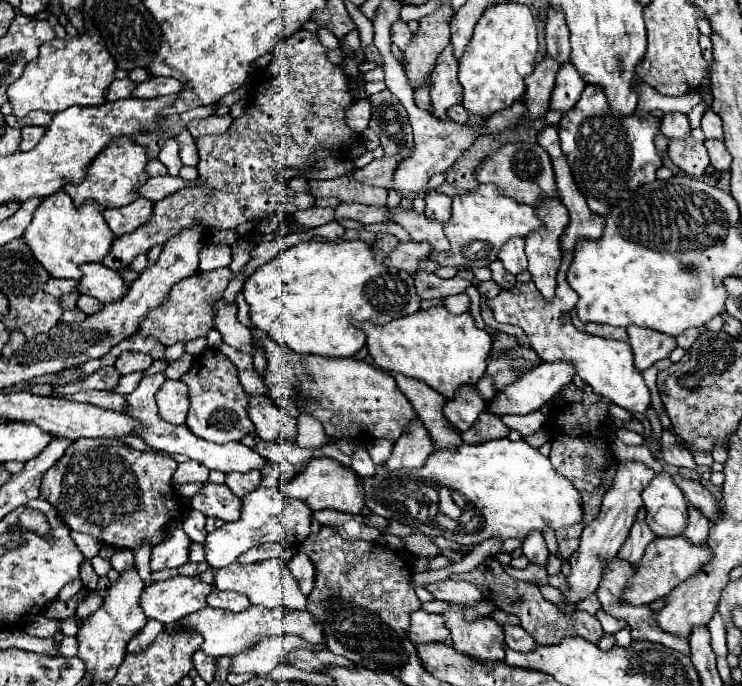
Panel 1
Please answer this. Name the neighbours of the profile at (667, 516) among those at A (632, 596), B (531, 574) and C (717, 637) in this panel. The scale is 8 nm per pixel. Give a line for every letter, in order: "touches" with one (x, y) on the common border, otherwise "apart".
A: touches (670, 535)
B: apart
C: apart

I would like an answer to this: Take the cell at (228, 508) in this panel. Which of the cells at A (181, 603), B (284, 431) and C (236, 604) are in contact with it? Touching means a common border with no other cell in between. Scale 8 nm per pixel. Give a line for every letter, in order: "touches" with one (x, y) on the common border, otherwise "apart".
A: apart
B: apart
C: apart

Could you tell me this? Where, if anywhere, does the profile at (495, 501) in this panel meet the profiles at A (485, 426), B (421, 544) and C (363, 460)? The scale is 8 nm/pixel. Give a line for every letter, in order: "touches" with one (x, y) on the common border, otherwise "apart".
A: touches (484, 441)
B: touches (424, 534)
C: touches (373, 475)

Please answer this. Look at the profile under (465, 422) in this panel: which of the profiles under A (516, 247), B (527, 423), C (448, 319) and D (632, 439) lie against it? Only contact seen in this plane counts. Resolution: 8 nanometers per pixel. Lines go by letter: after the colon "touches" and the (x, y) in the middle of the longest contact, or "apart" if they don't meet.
A: apart
B: apart
C: touches (459, 387)
D: apart

